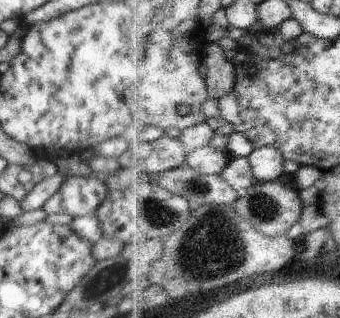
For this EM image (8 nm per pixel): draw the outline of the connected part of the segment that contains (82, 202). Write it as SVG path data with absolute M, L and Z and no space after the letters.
M68 176L44 204L46 214L69 214L74 219L95 214L108 195L108 184L85 176Z

